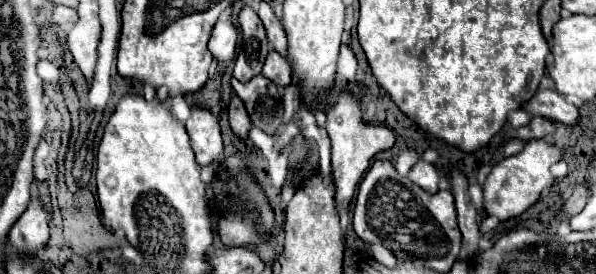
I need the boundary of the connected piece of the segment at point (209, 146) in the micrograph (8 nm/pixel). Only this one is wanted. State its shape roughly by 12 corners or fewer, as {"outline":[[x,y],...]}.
{"outline":[[193,105],[185,127],[199,165],[223,155],[219,119]]}

